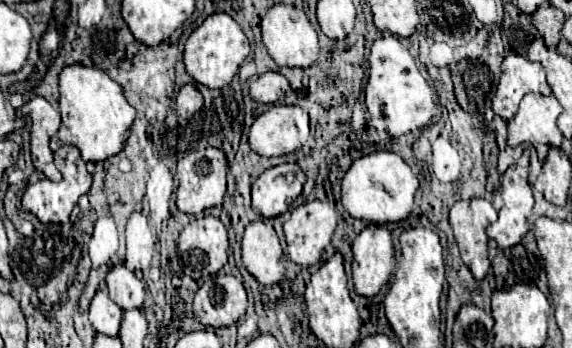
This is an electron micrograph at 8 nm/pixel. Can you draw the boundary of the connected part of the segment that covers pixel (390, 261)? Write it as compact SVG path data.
M370 224L354 238L352 252L352 280L356 294L376 296L390 280L396 262L390 230L382 224Z

